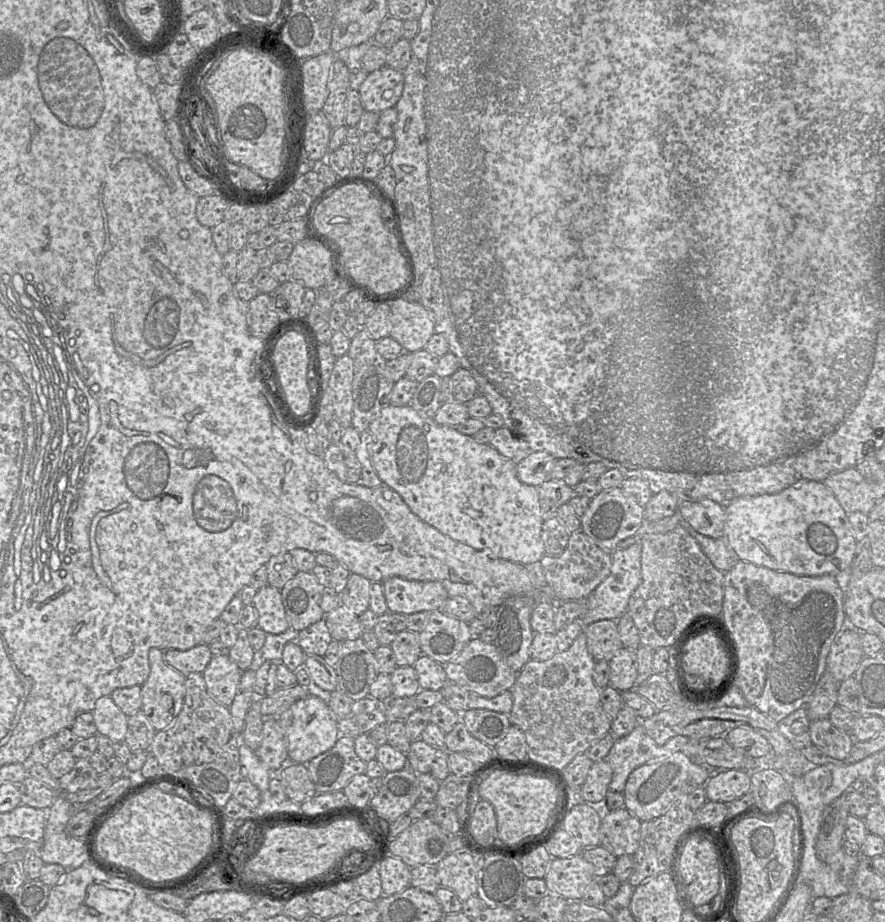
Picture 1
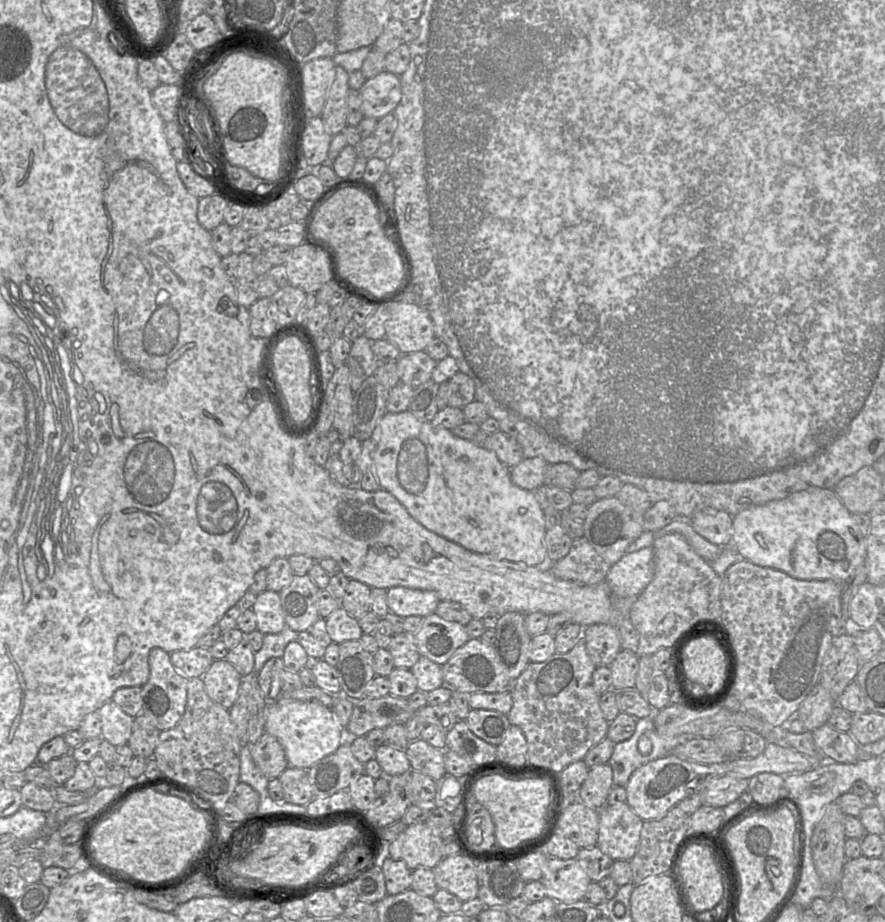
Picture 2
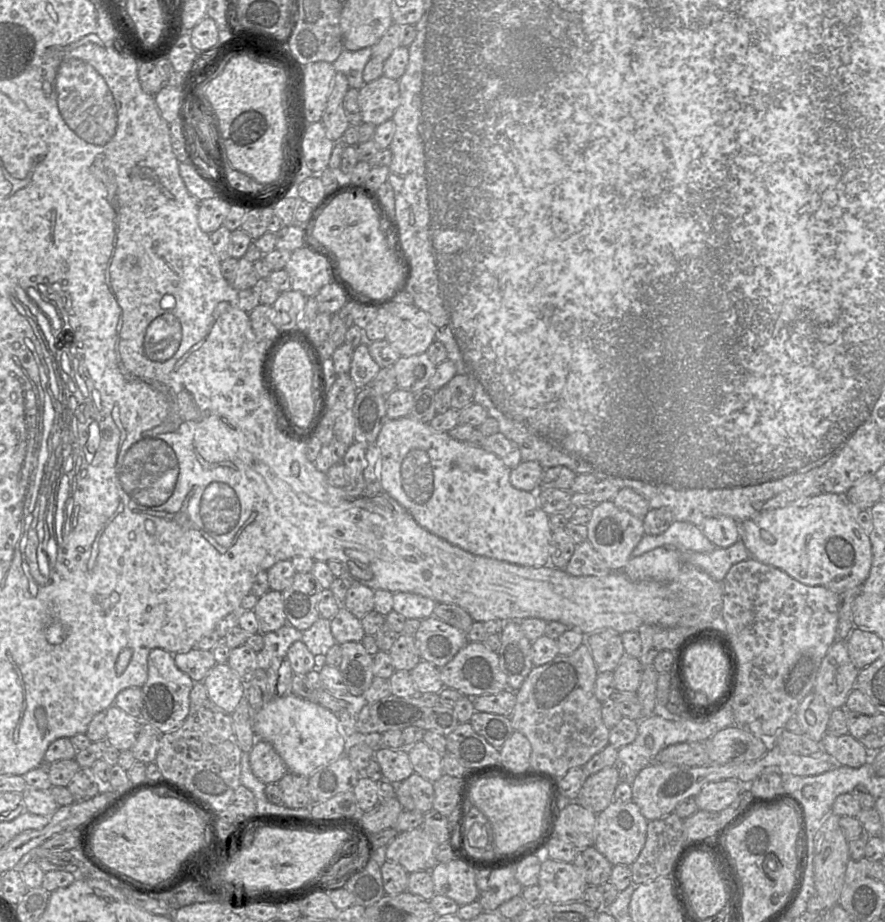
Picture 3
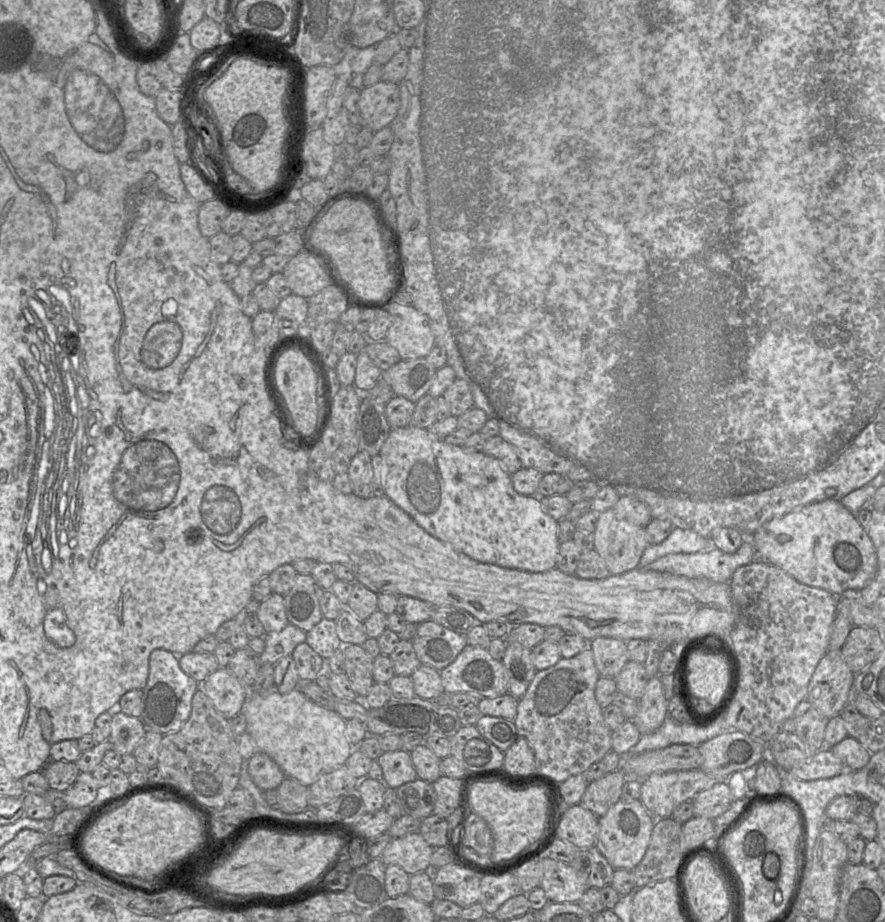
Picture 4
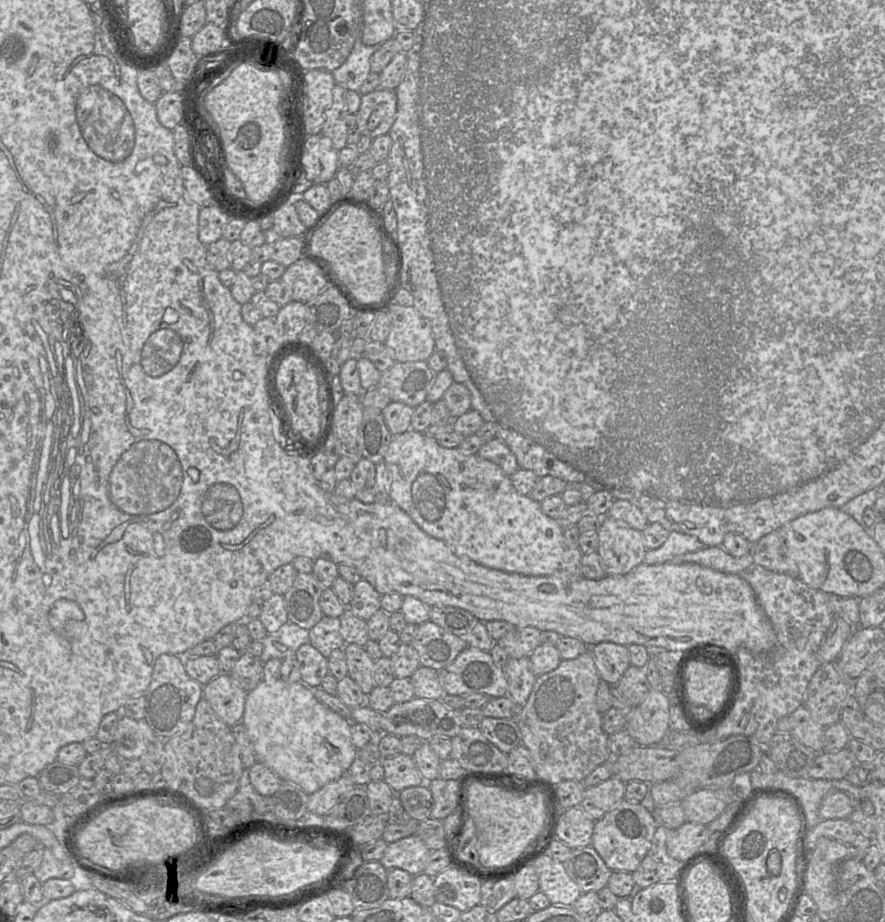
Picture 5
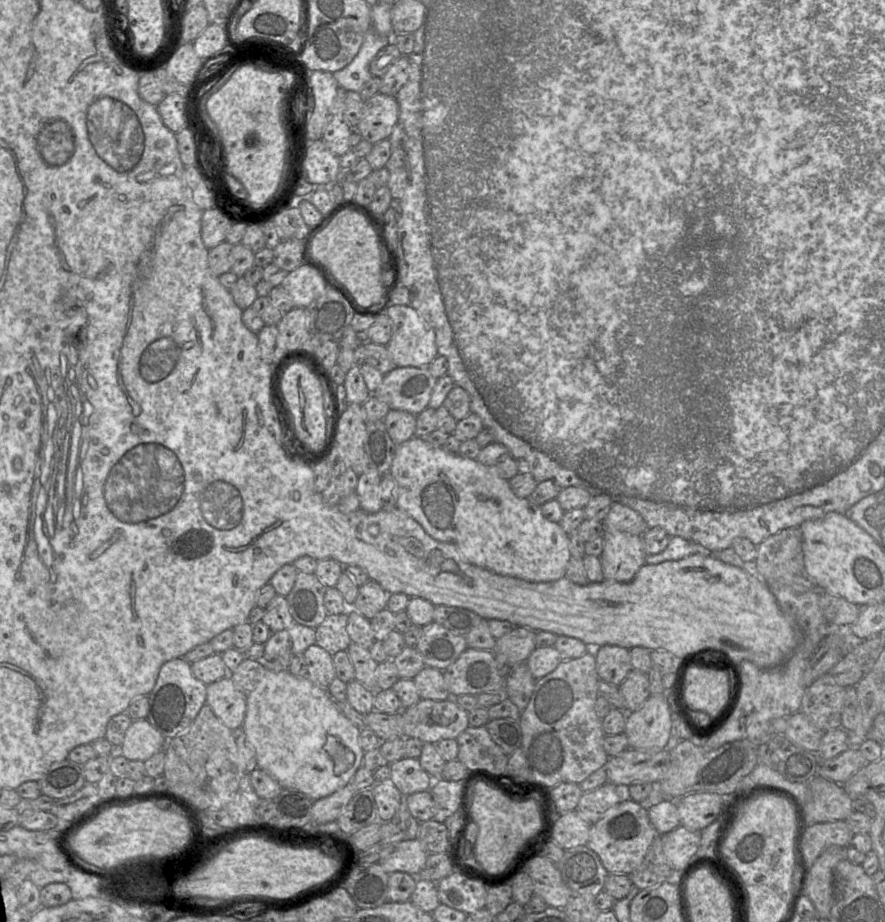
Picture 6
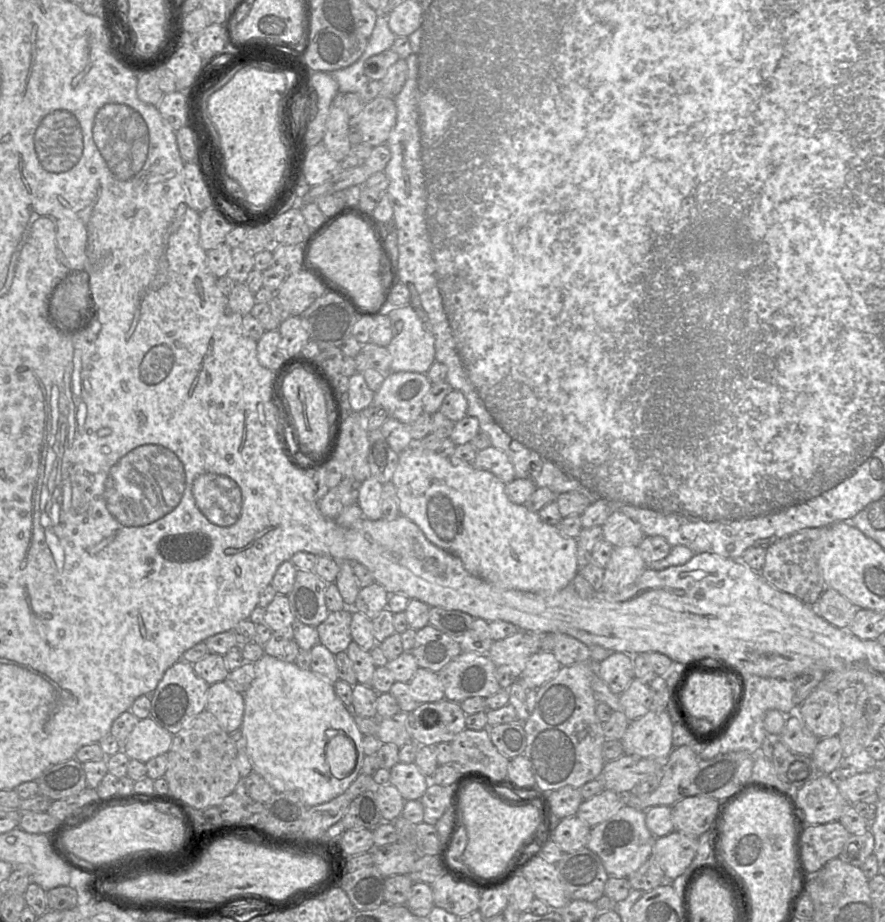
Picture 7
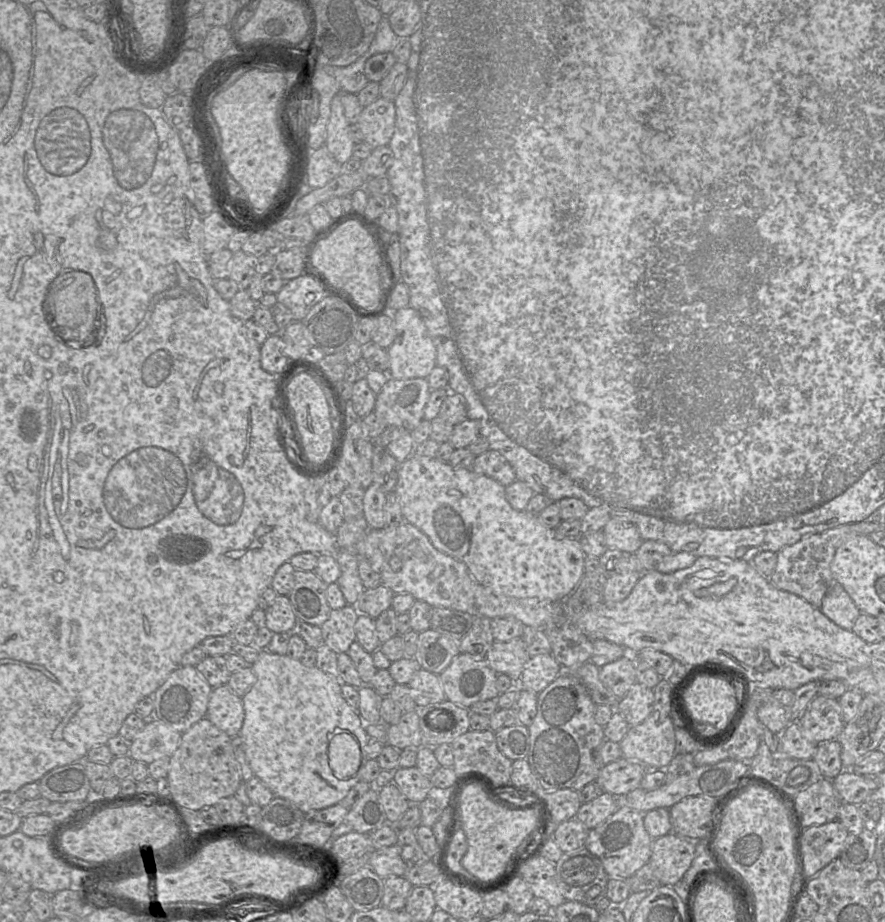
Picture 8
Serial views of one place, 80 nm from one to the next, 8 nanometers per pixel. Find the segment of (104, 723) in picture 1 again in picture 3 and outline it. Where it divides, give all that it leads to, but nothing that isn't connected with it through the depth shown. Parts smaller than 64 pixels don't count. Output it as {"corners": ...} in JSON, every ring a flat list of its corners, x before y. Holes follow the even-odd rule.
{"corners":[[112,705,105,711,106,741,119,751,134,745,140,730,140,718,134,718]]}

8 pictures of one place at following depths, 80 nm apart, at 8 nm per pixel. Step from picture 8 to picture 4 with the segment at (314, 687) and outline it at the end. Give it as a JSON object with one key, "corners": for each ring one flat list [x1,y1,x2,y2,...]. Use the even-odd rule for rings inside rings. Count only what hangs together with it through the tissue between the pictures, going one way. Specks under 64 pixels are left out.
{"corners":[[275,688,268,692,248,692,241,713,246,719,247,730,254,739,257,750,272,758,287,777,294,778,305,786,312,785,322,774,345,765,355,748,346,736,346,720,333,709,327,709,313,702,298,688,286,694,277,692]]}

